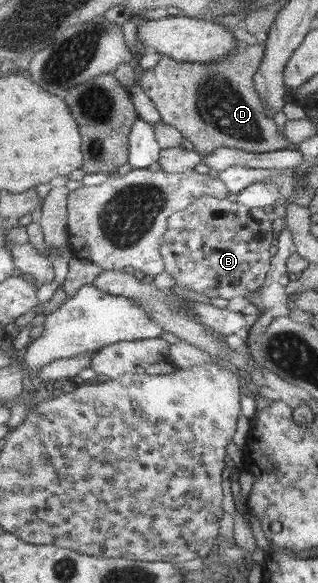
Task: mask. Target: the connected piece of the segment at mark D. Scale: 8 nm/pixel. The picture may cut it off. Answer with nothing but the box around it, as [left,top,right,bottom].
[137,43,293,157]

